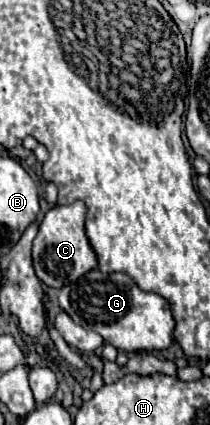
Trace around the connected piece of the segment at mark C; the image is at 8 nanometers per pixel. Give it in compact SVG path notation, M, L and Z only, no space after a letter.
M74 201L70 205L56 205L44 215L32 245L32 261L38 279L46 287L60 289L96 267L96 253L92 251L88 237L84 233L84 219L86 205L82 201Z

